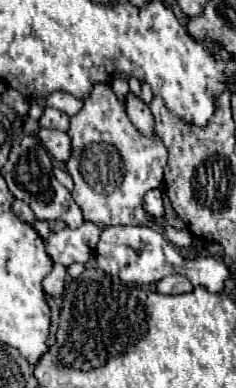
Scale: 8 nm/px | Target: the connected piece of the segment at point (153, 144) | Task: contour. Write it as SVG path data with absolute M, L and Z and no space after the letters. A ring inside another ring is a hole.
M95 85L93 93L83 101L83 109L71 117L71 127L67 131L71 137L71 157L67 161L67 171L75 181L73 199L83 209L87 221L107 225L151 225L155 217L145 211L143 197L149 189L163 185L163 169L167 165L167 149L159 137L141 135L129 121L123 103L115 97L109 85Z

